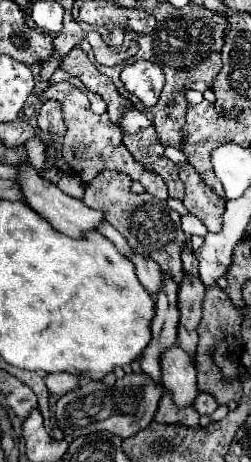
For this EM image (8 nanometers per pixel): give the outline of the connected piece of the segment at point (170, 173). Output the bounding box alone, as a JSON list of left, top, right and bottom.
[123,129,183,199]

